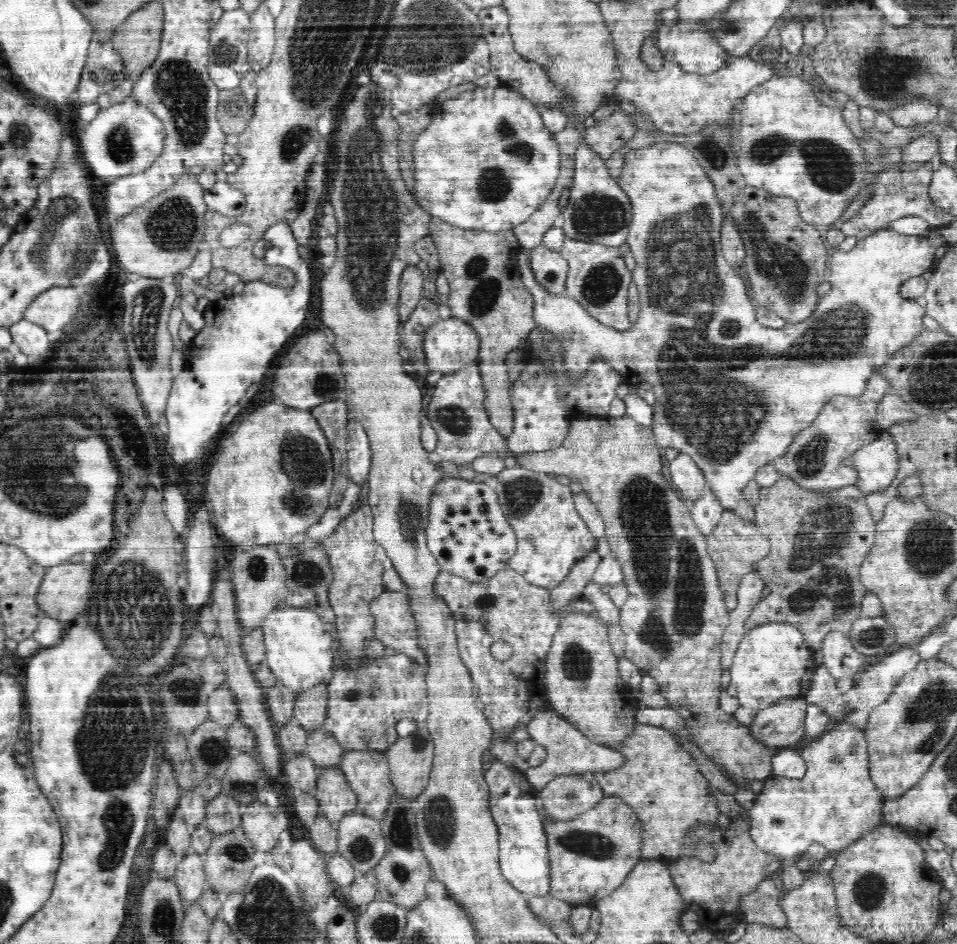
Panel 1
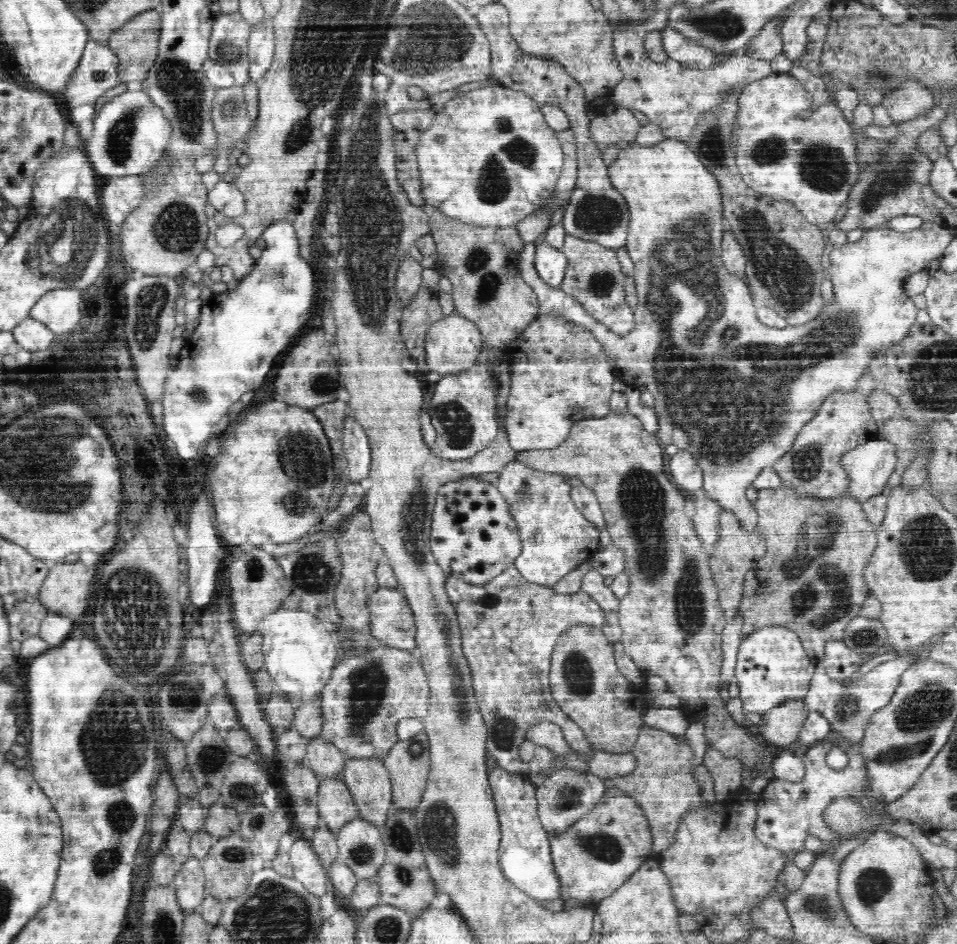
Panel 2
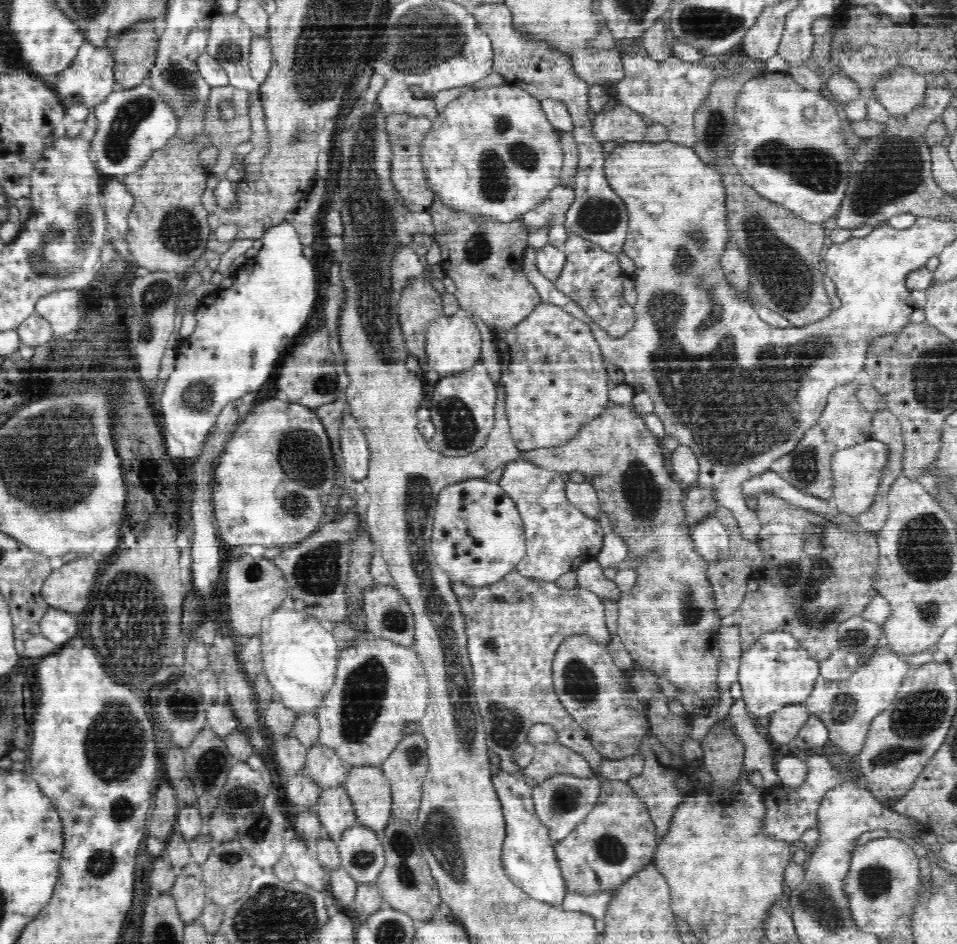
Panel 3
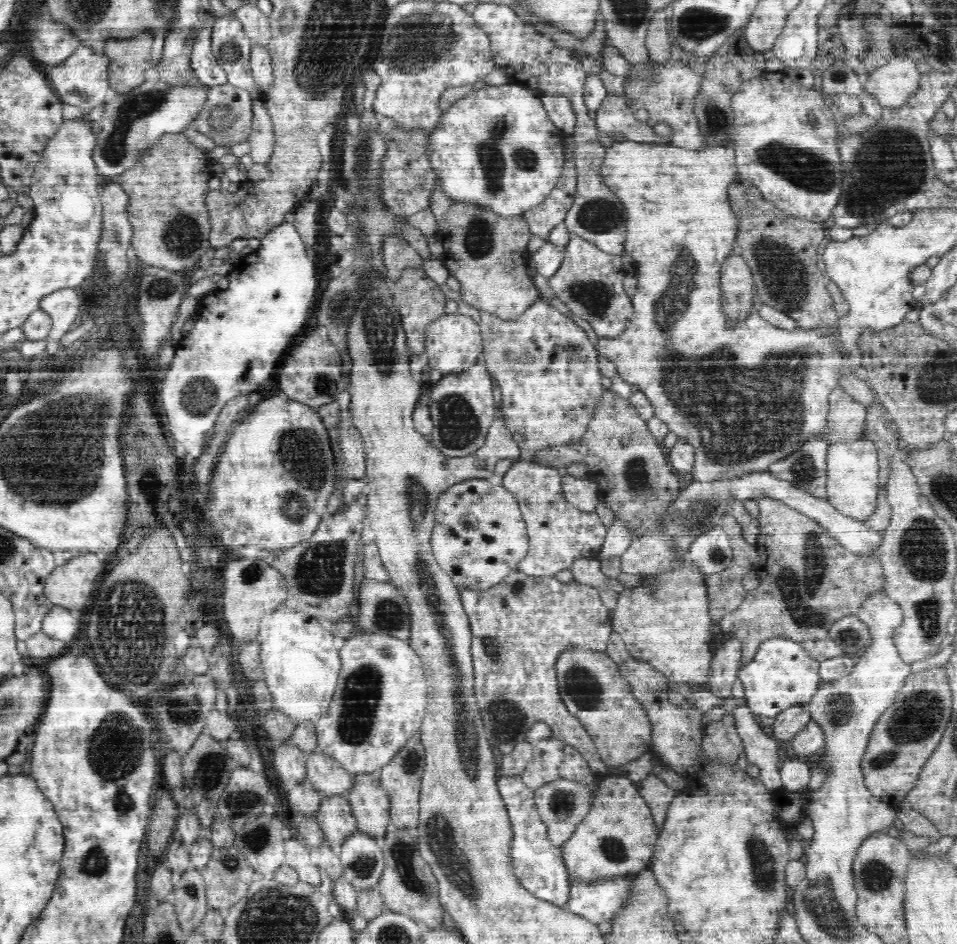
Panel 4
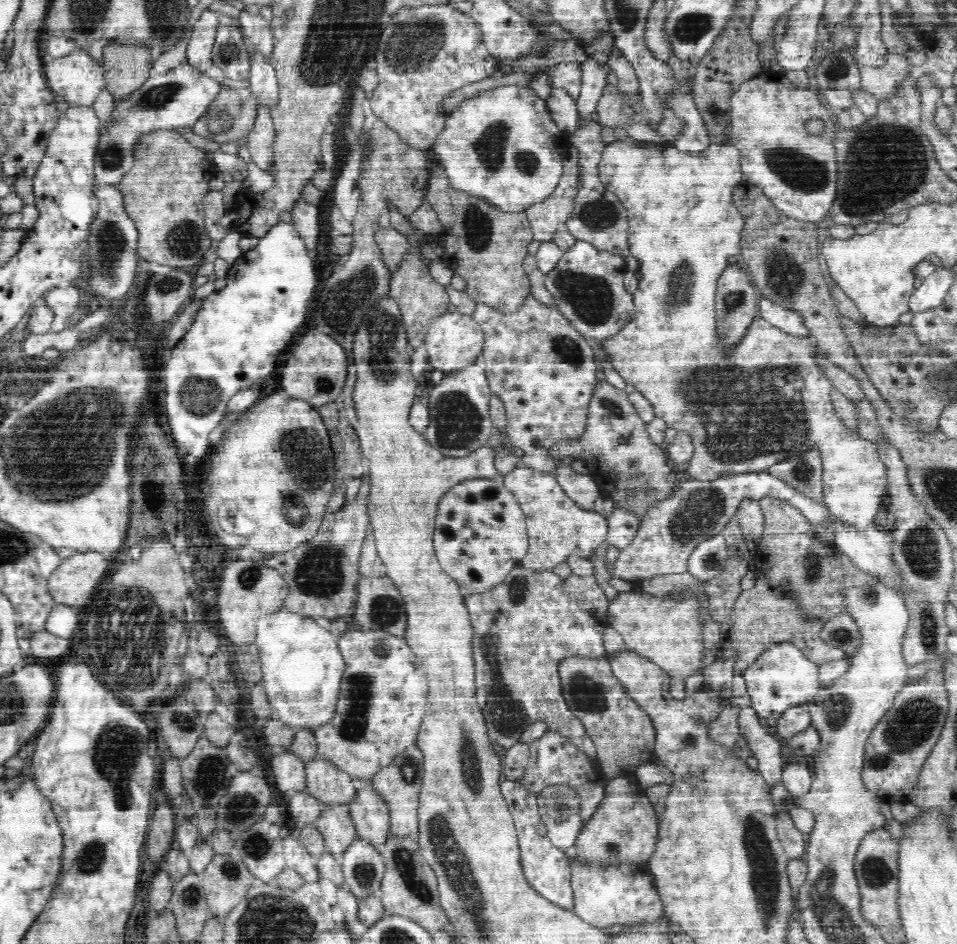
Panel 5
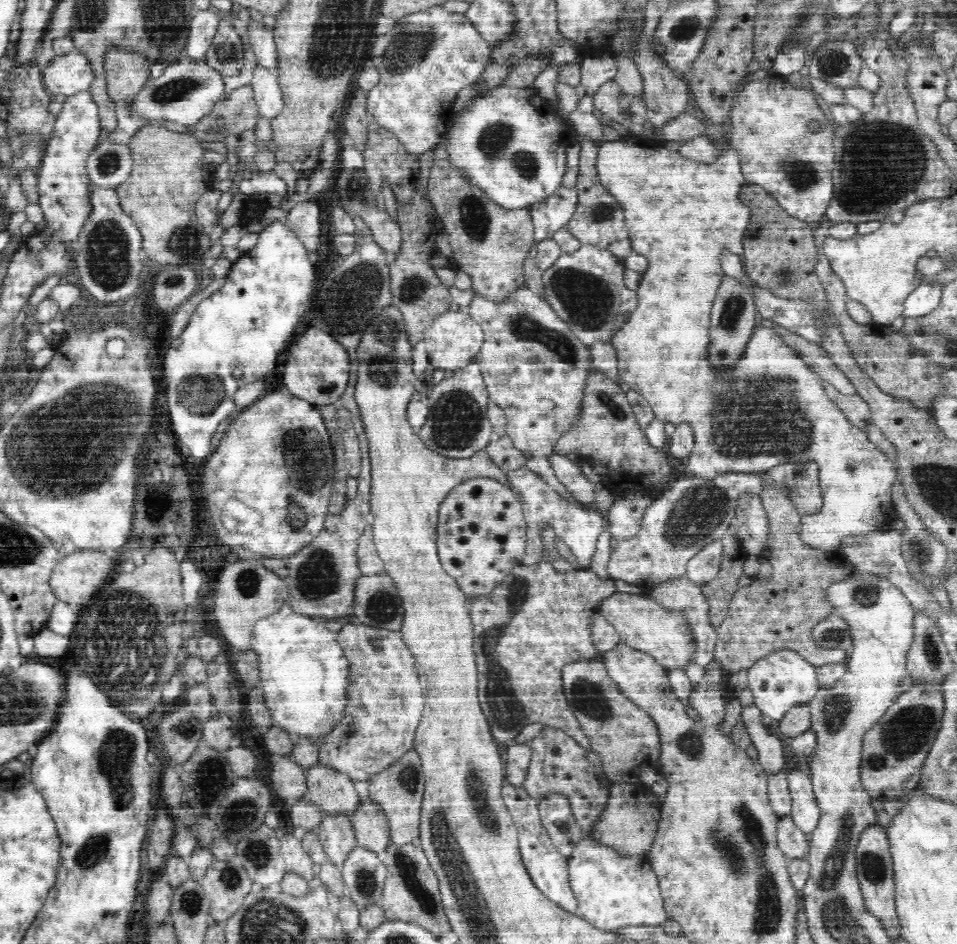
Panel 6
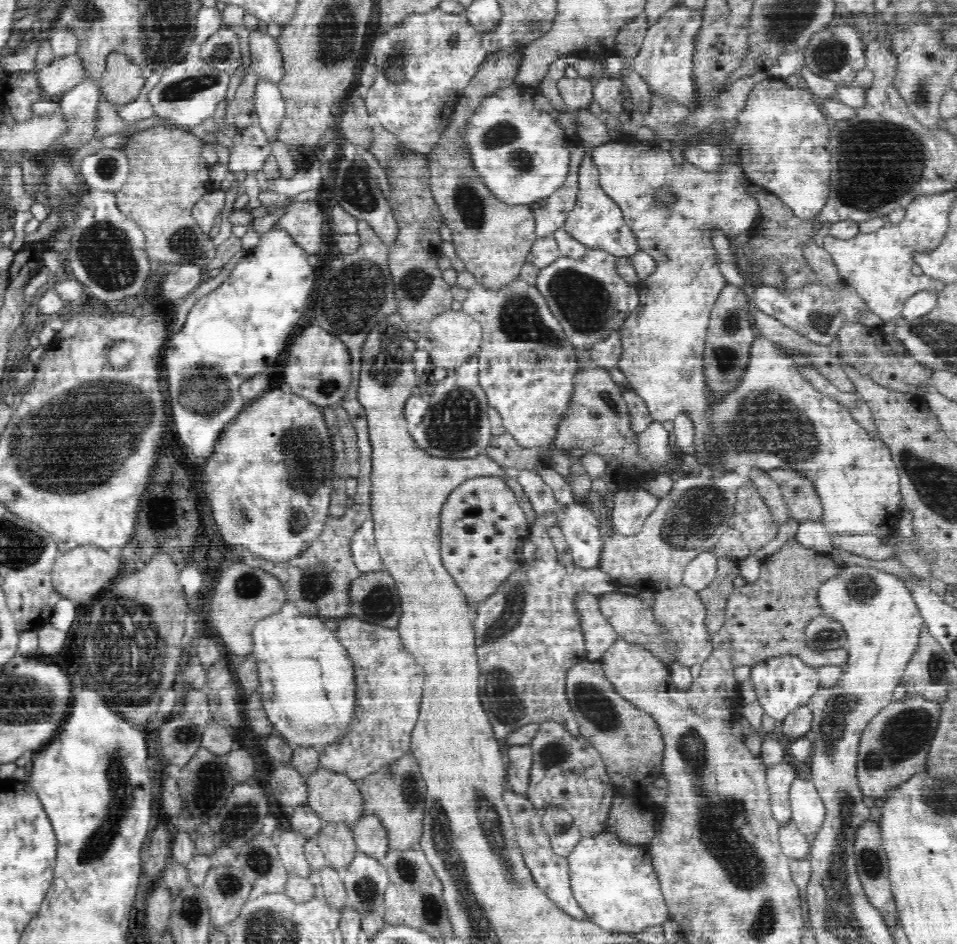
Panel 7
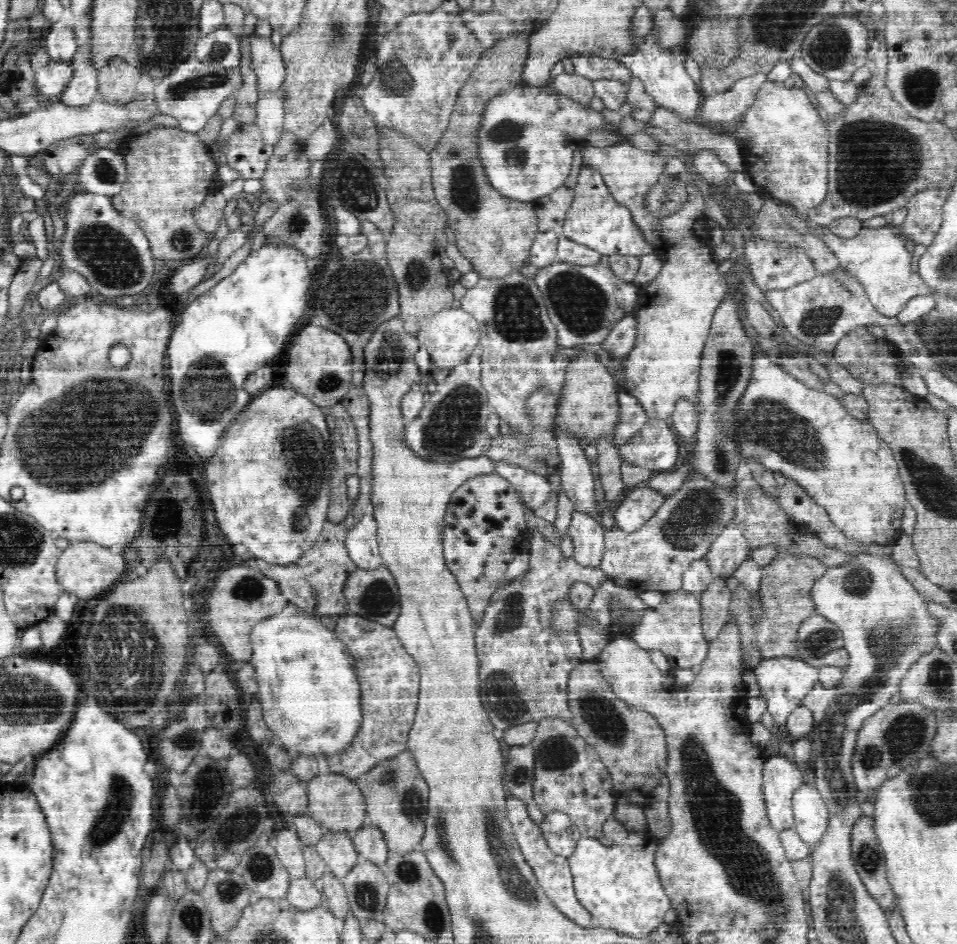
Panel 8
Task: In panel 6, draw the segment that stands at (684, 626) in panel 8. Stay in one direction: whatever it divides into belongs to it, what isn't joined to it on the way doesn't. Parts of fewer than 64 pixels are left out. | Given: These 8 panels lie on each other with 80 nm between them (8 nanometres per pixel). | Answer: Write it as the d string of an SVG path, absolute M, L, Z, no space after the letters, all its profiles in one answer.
M684 577L659 582L658 585L654 585L645 594L648 598L652 598L656 603L662 605L664 609L668 609L668 611L682 611L686 615L686 621L688 621L695 639L694 646L696 647L696 652L692 654L692 663L706 667L712 660L716 659L714 650L716 650L717 633L709 621L708 601L706 601L706 597L702 592L703 589L700 589L700 585L692 584L692 581L688 581L688 578Z

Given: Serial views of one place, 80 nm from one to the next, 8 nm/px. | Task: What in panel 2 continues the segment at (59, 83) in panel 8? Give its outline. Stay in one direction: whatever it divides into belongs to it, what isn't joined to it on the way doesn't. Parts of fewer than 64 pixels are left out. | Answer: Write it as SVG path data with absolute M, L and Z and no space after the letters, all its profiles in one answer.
M90 39L61 101L70 108L96 104L106 92L121 84L118 64L119 59L107 44Z

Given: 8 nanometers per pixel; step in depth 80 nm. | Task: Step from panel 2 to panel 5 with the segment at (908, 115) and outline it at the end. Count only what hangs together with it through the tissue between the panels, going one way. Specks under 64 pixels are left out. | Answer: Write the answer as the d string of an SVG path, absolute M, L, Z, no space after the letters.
M888 54L884 66L864 65L860 68L861 90L872 94L878 101L886 100L892 94L896 96L896 88L902 80L912 80L914 71L905 56Z

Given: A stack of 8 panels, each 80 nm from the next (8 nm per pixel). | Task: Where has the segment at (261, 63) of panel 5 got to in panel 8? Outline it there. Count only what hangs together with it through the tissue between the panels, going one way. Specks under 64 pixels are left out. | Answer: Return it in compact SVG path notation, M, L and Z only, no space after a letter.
M275 93L259 94L256 101L257 117L255 123L258 125L264 143L274 146L282 136L285 110L282 94Z

